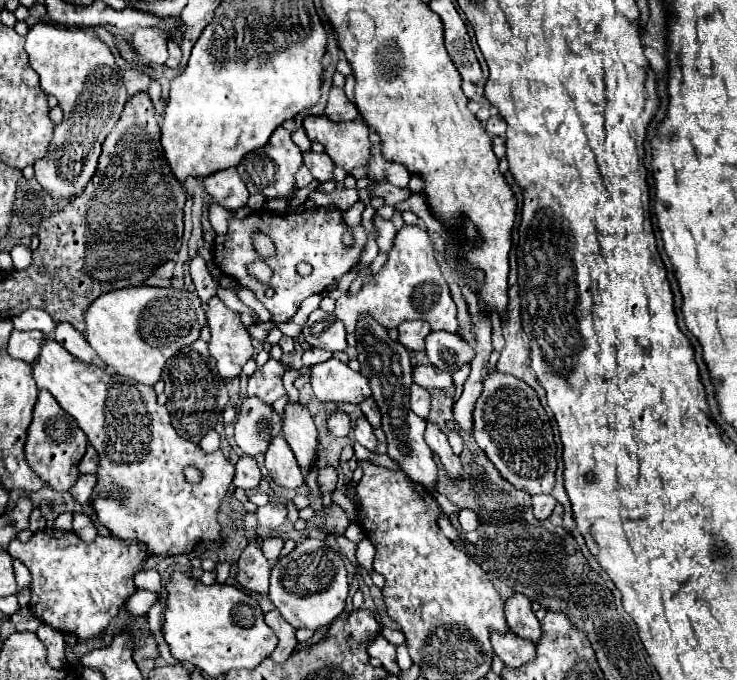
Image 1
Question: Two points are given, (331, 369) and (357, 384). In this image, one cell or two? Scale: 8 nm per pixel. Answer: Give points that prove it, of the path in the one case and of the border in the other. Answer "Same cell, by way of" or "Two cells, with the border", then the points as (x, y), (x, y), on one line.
Same cell, by way of (341, 379)

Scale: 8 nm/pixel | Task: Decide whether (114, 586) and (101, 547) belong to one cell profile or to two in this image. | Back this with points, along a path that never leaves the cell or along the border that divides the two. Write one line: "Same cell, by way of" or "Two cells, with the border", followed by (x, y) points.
Same cell, by way of (115, 554)

